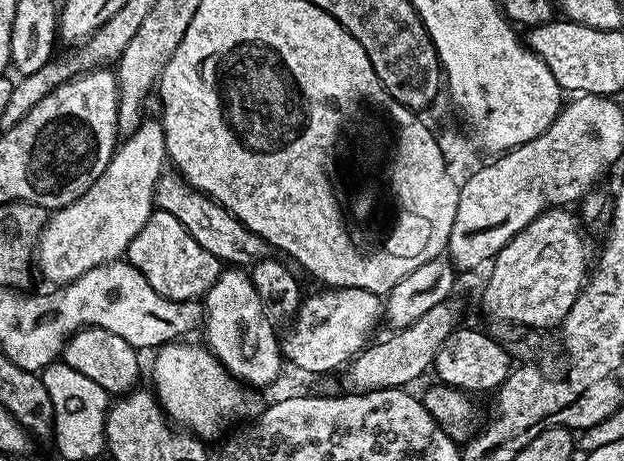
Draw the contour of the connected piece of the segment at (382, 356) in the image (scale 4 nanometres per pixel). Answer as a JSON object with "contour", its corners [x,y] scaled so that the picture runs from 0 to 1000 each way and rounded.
{"contour":[[[731,646],[708,653],[702,664],[696,664],[696,672],[676,681],[676,690],[670,690],[670,698],[663,698],[657,709],[630,718],[622,725],[628,729],[606,740],[604,746],[591,744],[583,761],[564,774],[550,809],[550,813],[553,811],[551,833],[558,839],[553,844],[559,852],[569,855],[598,850],[607,842],[660,837],[654,833],[663,831],[684,798],[688,805],[697,792],[699,770],[708,742],[715,742],[715,733],[721,733],[726,716],[739,709],[739,703],[737,659]]]}

